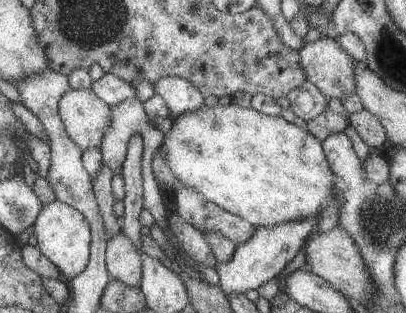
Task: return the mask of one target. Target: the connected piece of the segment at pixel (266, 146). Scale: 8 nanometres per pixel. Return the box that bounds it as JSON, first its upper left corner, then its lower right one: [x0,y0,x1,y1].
[163,102,333,227]

